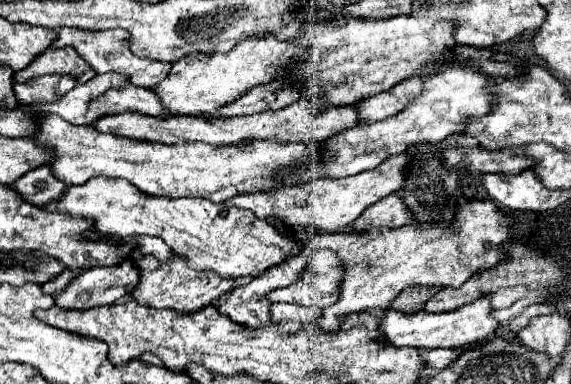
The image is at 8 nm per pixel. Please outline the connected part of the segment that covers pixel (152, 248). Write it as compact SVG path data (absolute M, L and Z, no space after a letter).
M143 236L143 238L135 238L139 242L139 250L137 254L153 254L153 256L161 256L165 260L171 258L171 250L167 250L165 242L161 238L149 238L149 236Z

